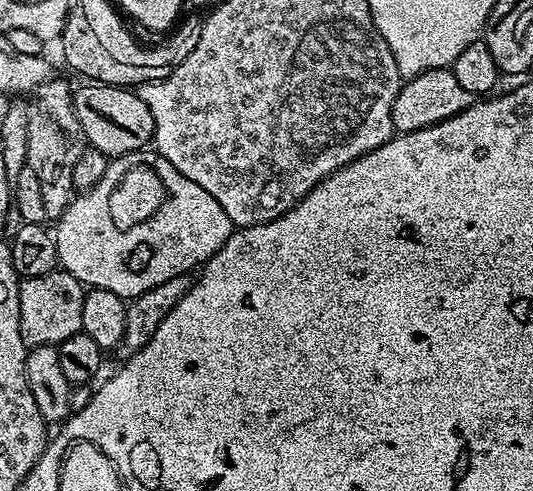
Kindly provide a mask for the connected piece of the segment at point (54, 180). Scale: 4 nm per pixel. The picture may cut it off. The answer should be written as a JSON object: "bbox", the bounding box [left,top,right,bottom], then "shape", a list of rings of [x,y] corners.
{"bbox":[26,78,84,218],"shape":[[[51,78],[39,88],[34,89],[32,99],[34,99],[34,108],[38,111],[38,122],[36,118],[36,126],[31,127],[28,134],[26,167],[32,169],[36,174],[36,179],[40,181],[40,191],[44,197],[44,210],[47,217],[57,218],[64,214],[64,210],[70,205],[76,192],[72,182],[72,170],[84,150],[82,127],[74,113],[74,92],[68,81]]]}

